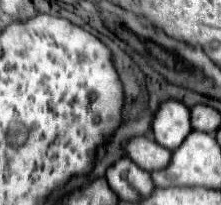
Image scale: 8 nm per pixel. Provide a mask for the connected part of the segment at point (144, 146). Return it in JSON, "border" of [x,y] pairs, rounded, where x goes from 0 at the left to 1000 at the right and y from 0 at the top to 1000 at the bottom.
{"border":[[[602,673],[575,693],[575,751],[584,771],[647,829],[738,829],[756,790],[774,790],[774,732],[719,712],[701,683],[674,673]]]}

